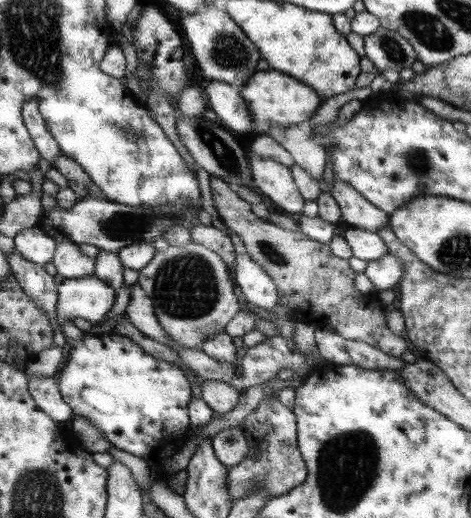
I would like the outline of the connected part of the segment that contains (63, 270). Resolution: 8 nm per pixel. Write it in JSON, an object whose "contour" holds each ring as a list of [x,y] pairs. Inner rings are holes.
{"contour":[[[71,242],[57,244],[52,262],[57,269],[57,275],[63,279],[95,276],[95,260],[83,254],[79,246],[75,246]]]}

